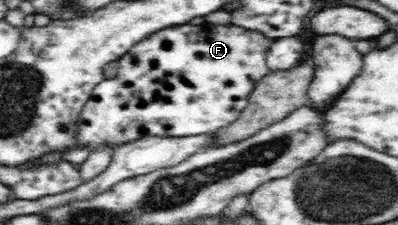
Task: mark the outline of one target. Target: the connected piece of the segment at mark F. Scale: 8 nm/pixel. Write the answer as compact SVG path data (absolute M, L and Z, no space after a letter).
M206 20L199 25L187 23L158 30L131 46L119 58L117 76L96 83L92 96L81 110L79 130L74 135L75 145L51 152L70 152L76 148L91 152L103 147L115 150L122 144L150 136L211 135L239 119L256 84L271 73L266 62L271 42L271 38L263 37L257 31L233 24L214 25Z

